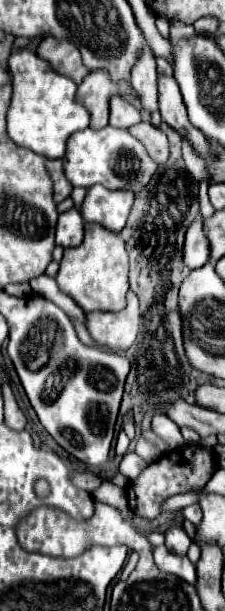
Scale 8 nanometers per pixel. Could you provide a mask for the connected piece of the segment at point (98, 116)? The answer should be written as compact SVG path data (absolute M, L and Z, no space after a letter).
M91 71L77 87L75 101L81 103L91 115L91 129L101 129L109 121L109 97L119 93L119 87L107 79L103 71Z

